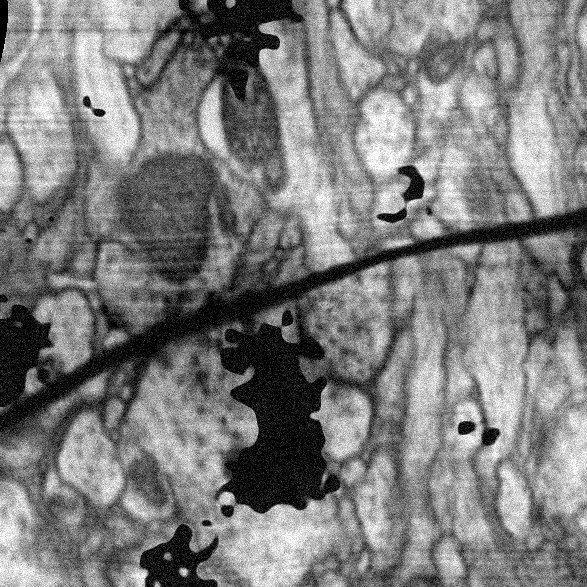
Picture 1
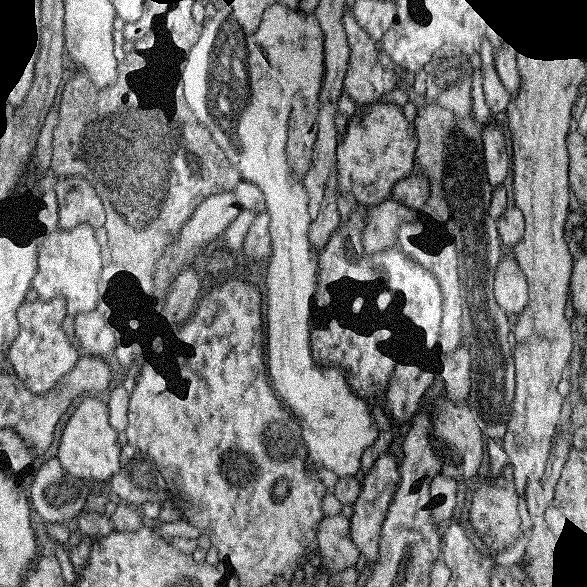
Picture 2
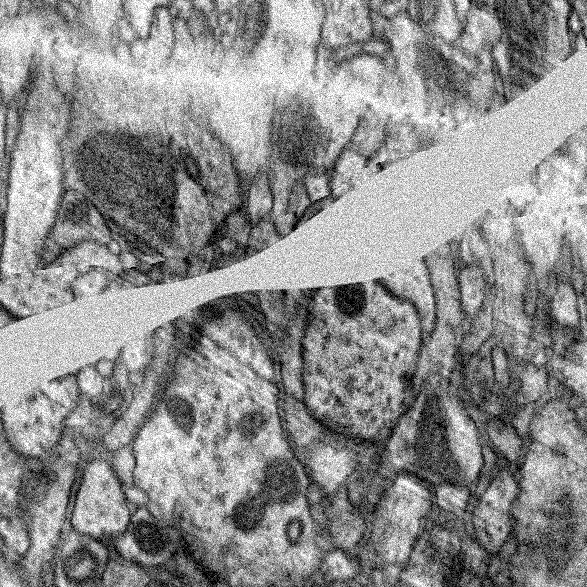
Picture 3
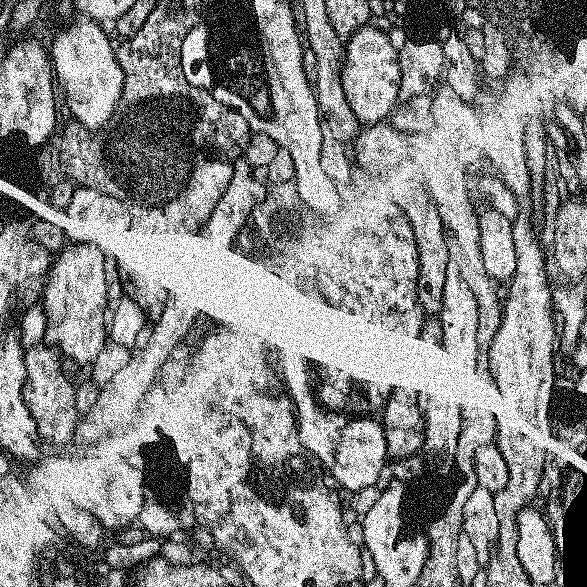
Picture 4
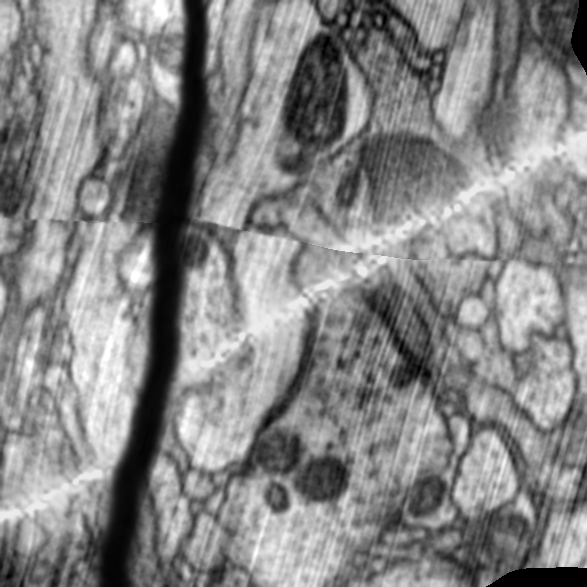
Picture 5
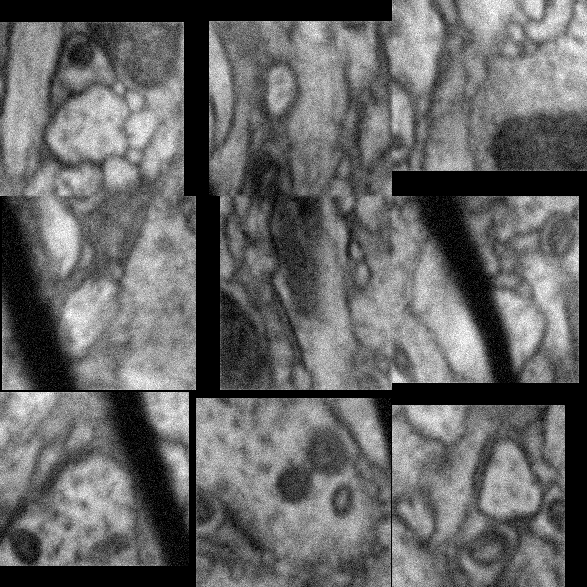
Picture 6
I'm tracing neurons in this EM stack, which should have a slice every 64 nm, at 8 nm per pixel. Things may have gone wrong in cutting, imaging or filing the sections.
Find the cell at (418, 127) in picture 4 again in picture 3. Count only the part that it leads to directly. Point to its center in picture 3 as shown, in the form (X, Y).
(368, 137)

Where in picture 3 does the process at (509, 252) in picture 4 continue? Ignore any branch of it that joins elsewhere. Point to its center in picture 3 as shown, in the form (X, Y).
(469, 281)

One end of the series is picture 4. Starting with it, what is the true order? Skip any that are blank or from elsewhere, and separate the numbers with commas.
4, 1, 5, 2, 6, 3

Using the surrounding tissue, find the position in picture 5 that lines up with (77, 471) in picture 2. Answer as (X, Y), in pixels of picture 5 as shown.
(495, 504)

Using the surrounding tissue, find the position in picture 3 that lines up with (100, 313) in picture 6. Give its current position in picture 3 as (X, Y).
(507, 512)

